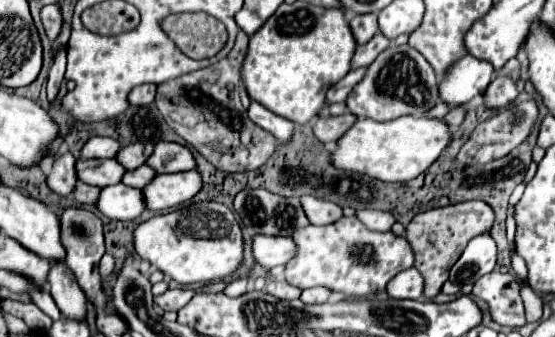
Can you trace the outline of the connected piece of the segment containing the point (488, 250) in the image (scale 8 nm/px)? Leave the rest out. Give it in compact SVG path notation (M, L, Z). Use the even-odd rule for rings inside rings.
M482 233L480 237L474 237L462 257L456 261L456 265L450 271L450 281L462 287L462 293L470 293L474 283L482 277L494 271L496 267L496 241L490 233Z

